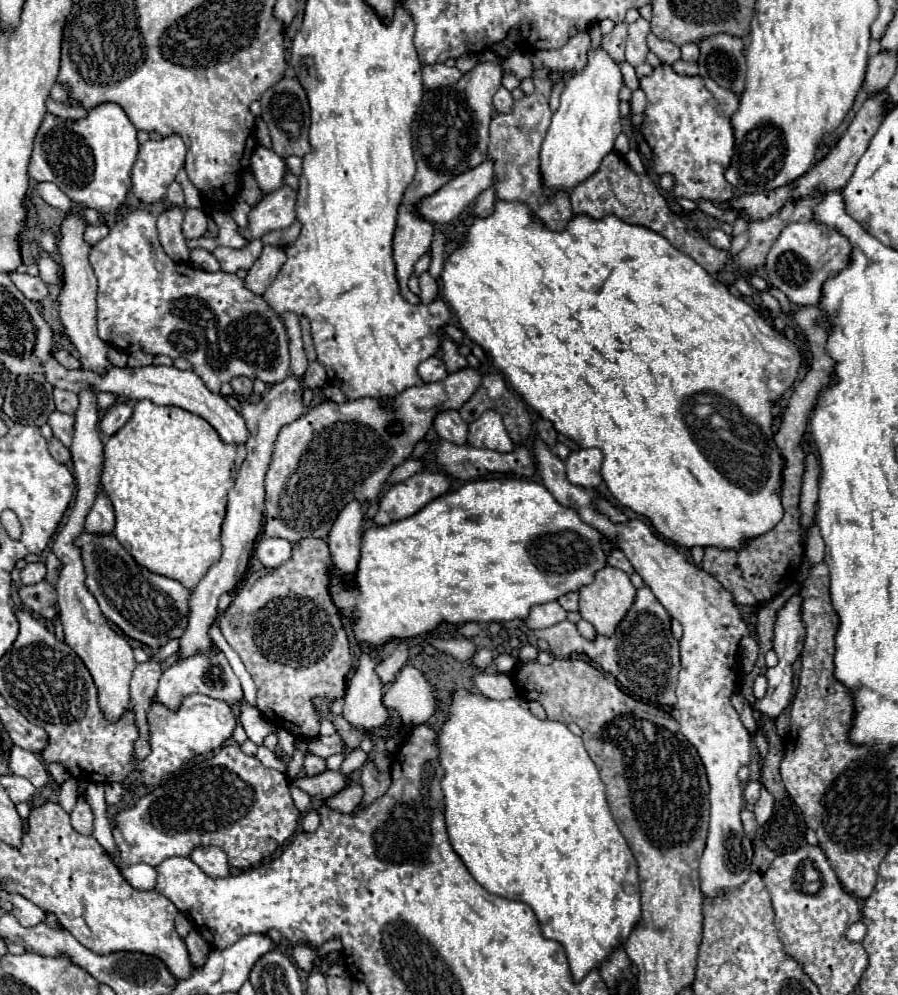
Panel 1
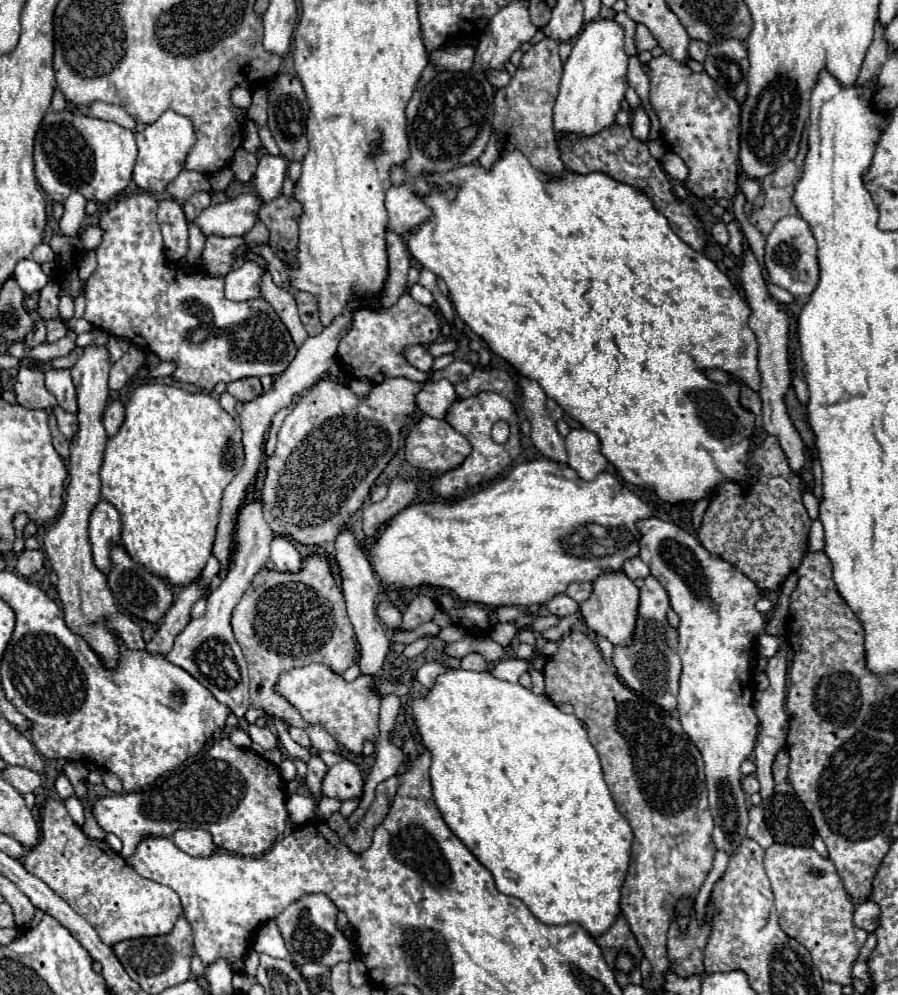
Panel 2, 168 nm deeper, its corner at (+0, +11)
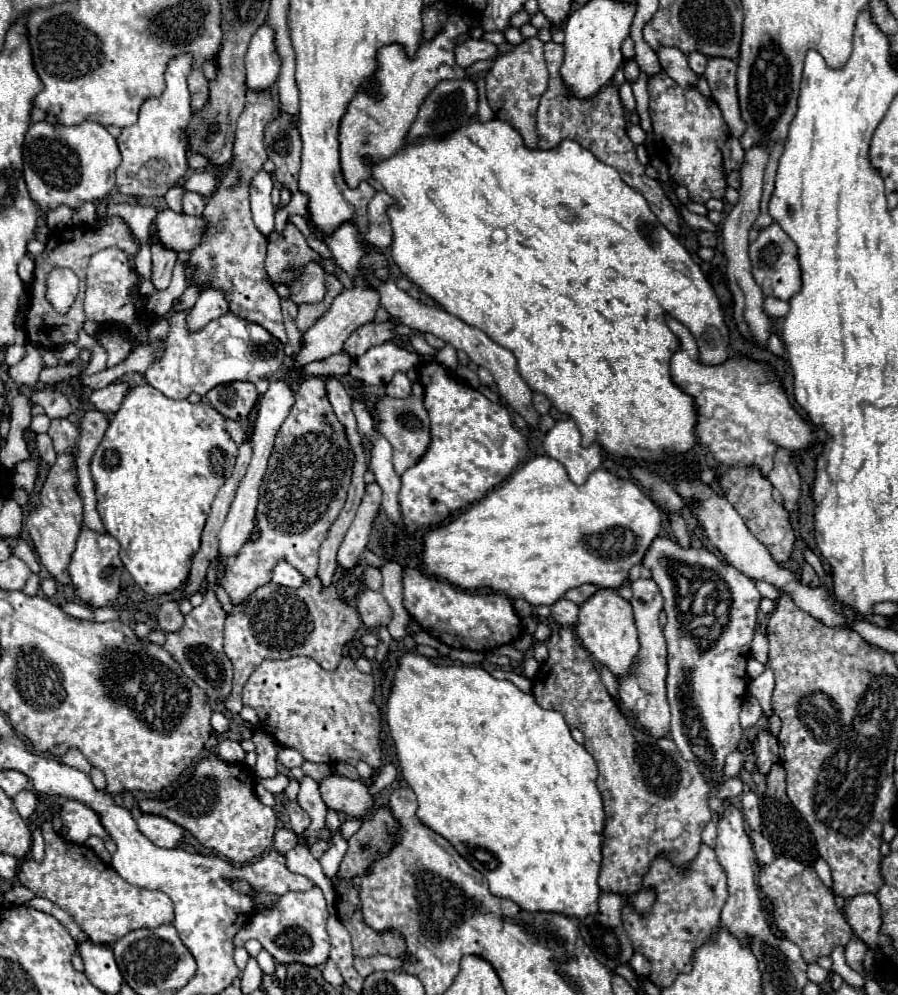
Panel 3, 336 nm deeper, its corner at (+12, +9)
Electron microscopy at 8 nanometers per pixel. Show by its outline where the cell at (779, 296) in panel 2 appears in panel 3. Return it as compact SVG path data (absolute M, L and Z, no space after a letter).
M765 297L765 313L769 317L785 317L789 311L789 303L773 297Z

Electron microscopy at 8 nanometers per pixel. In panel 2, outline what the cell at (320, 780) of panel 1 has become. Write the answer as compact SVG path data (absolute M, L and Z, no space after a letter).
M343 759L327 771L321 791L325 797L347 801L347 799L361 799L363 785L365 779L361 769L355 763Z

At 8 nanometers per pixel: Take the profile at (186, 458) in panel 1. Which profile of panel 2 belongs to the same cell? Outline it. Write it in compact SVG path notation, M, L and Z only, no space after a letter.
M167 383L139 385L125 405L125 421L119 433L107 441L101 465L103 499L121 515L121 539L131 559L169 585L189 585L211 555L221 497L225 487L241 471L243 459L239 421L223 411L215 397Z

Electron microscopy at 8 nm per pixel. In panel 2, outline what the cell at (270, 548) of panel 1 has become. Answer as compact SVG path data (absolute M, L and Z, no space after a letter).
M273 537L271 541L271 555L269 559L273 561L277 571L285 571L285 573L297 573L303 569L303 559L299 555L299 551L295 549L295 545L285 539L285 537Z

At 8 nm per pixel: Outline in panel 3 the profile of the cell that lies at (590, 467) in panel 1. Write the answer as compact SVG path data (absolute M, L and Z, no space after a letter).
M573 419L557 421L555 427L547 433L543 449L549 457L565 465L569 479L575 485L583 485L587 477L603 463L603 455L597 445L591 445L587 449L581 447L581 433Z

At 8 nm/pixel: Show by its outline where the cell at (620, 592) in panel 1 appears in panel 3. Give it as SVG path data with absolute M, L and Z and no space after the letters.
M597 589L597 593L579 605L579 621L575 625L575 631L595 661L607 665L615 677L627 675L633 657L639 651L639 641L631 603L625 601L615 589Z

